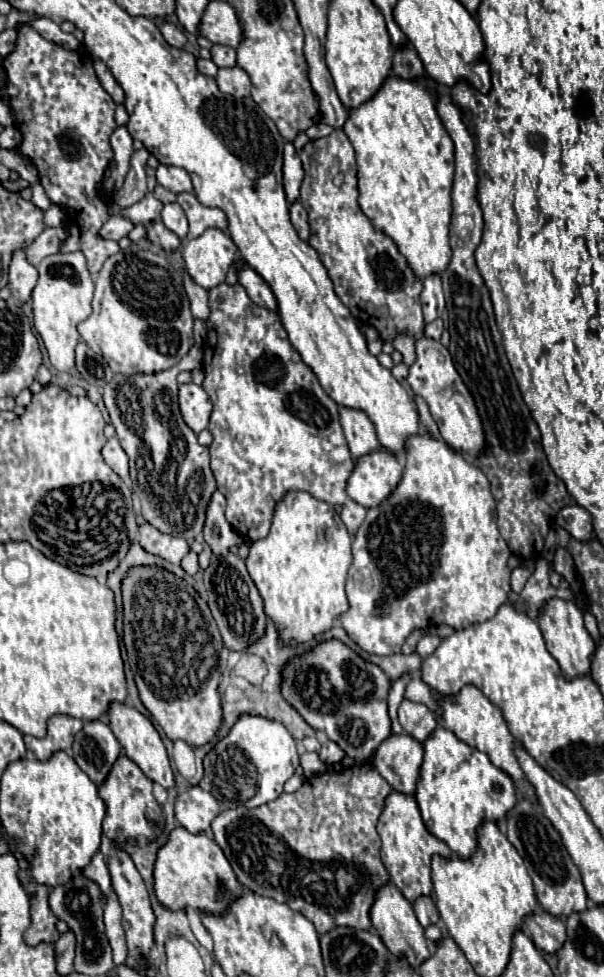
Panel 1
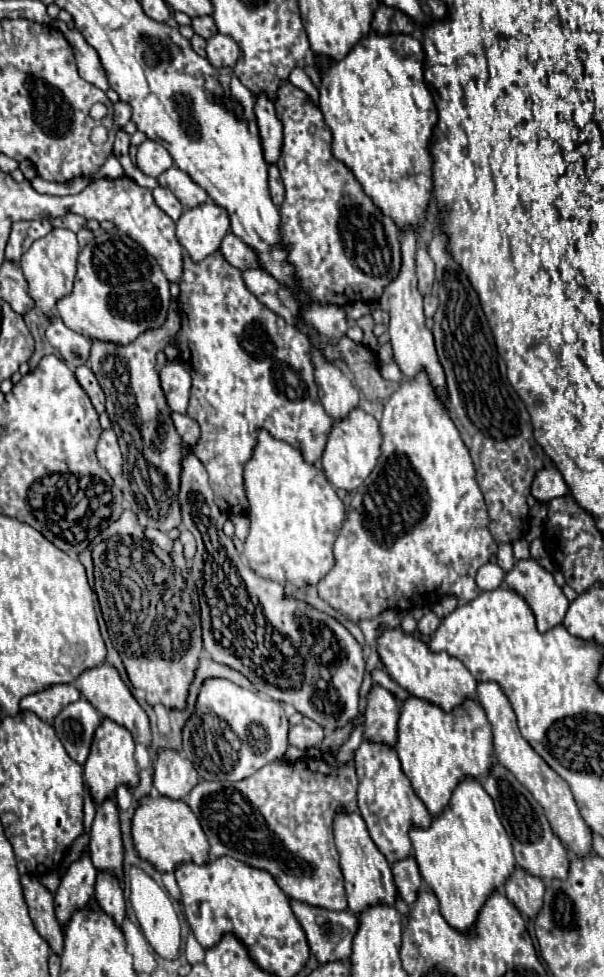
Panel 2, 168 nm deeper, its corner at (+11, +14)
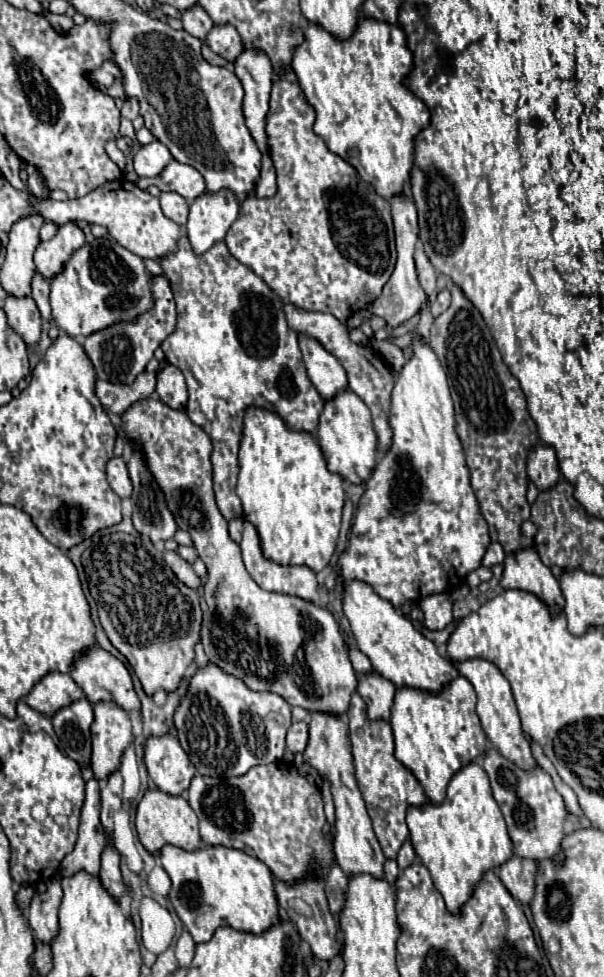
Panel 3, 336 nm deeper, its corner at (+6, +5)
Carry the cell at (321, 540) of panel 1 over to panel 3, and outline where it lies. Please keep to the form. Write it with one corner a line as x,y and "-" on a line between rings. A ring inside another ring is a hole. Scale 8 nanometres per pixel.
249,406
243,416
243,436
239,444
239,476
237,476
237,496
243,502
243,516
249,520
261,538
265,558
279,564
305,564
317,574
329,564
339,530
345,504
343,478
327,468
327,460
313,434
291,430
275,412
265,408

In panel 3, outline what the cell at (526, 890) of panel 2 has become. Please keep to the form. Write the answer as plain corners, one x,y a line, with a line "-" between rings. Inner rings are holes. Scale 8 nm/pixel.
511,856
497,868
497,876
505,884
505,888
513,894
521,904
531,902
531,894
535,892
535,862
521,856

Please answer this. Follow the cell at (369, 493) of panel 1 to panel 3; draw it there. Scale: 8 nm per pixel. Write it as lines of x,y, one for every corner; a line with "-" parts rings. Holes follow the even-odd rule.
349,388
341,390
337,396
323,402
323,412
319,416
315,438
321,450
325,452
331,472
341,474
347,482
353,482
353,484
361,484
371,476
375,468
377,434
373,430
369,408
353,390

